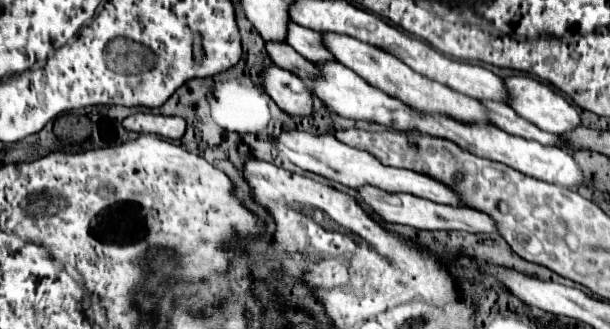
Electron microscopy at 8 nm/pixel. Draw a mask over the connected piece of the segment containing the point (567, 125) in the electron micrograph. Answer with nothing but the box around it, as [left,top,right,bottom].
[506,76,582,136]

